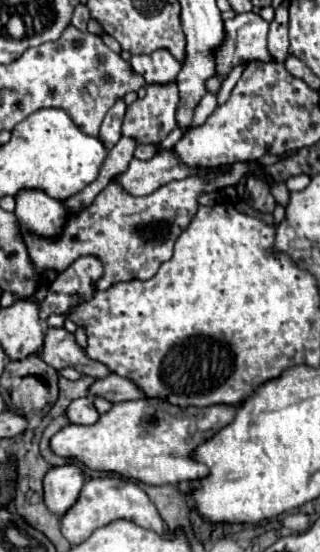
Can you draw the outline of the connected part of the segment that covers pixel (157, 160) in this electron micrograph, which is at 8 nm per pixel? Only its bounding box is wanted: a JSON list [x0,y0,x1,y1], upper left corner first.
[115,151,207,195]

